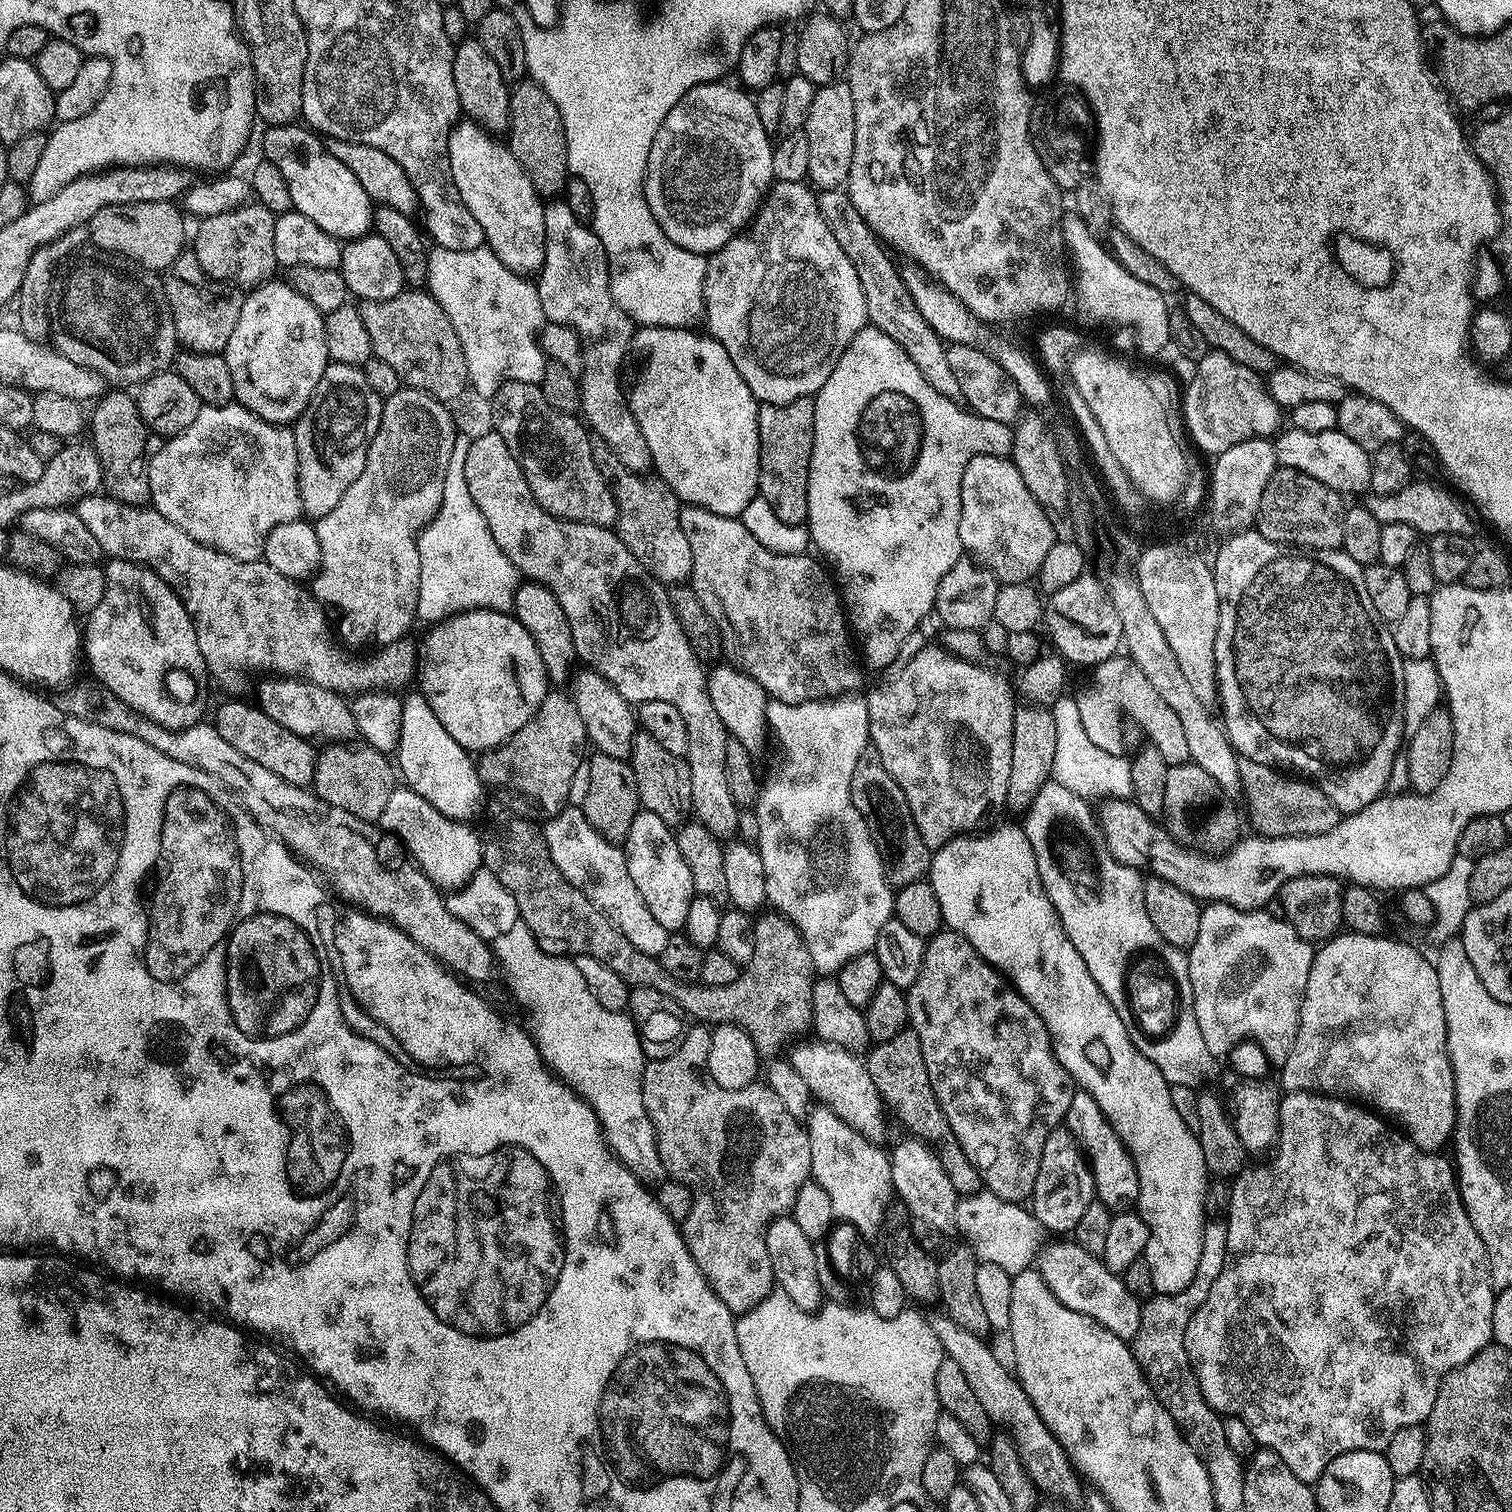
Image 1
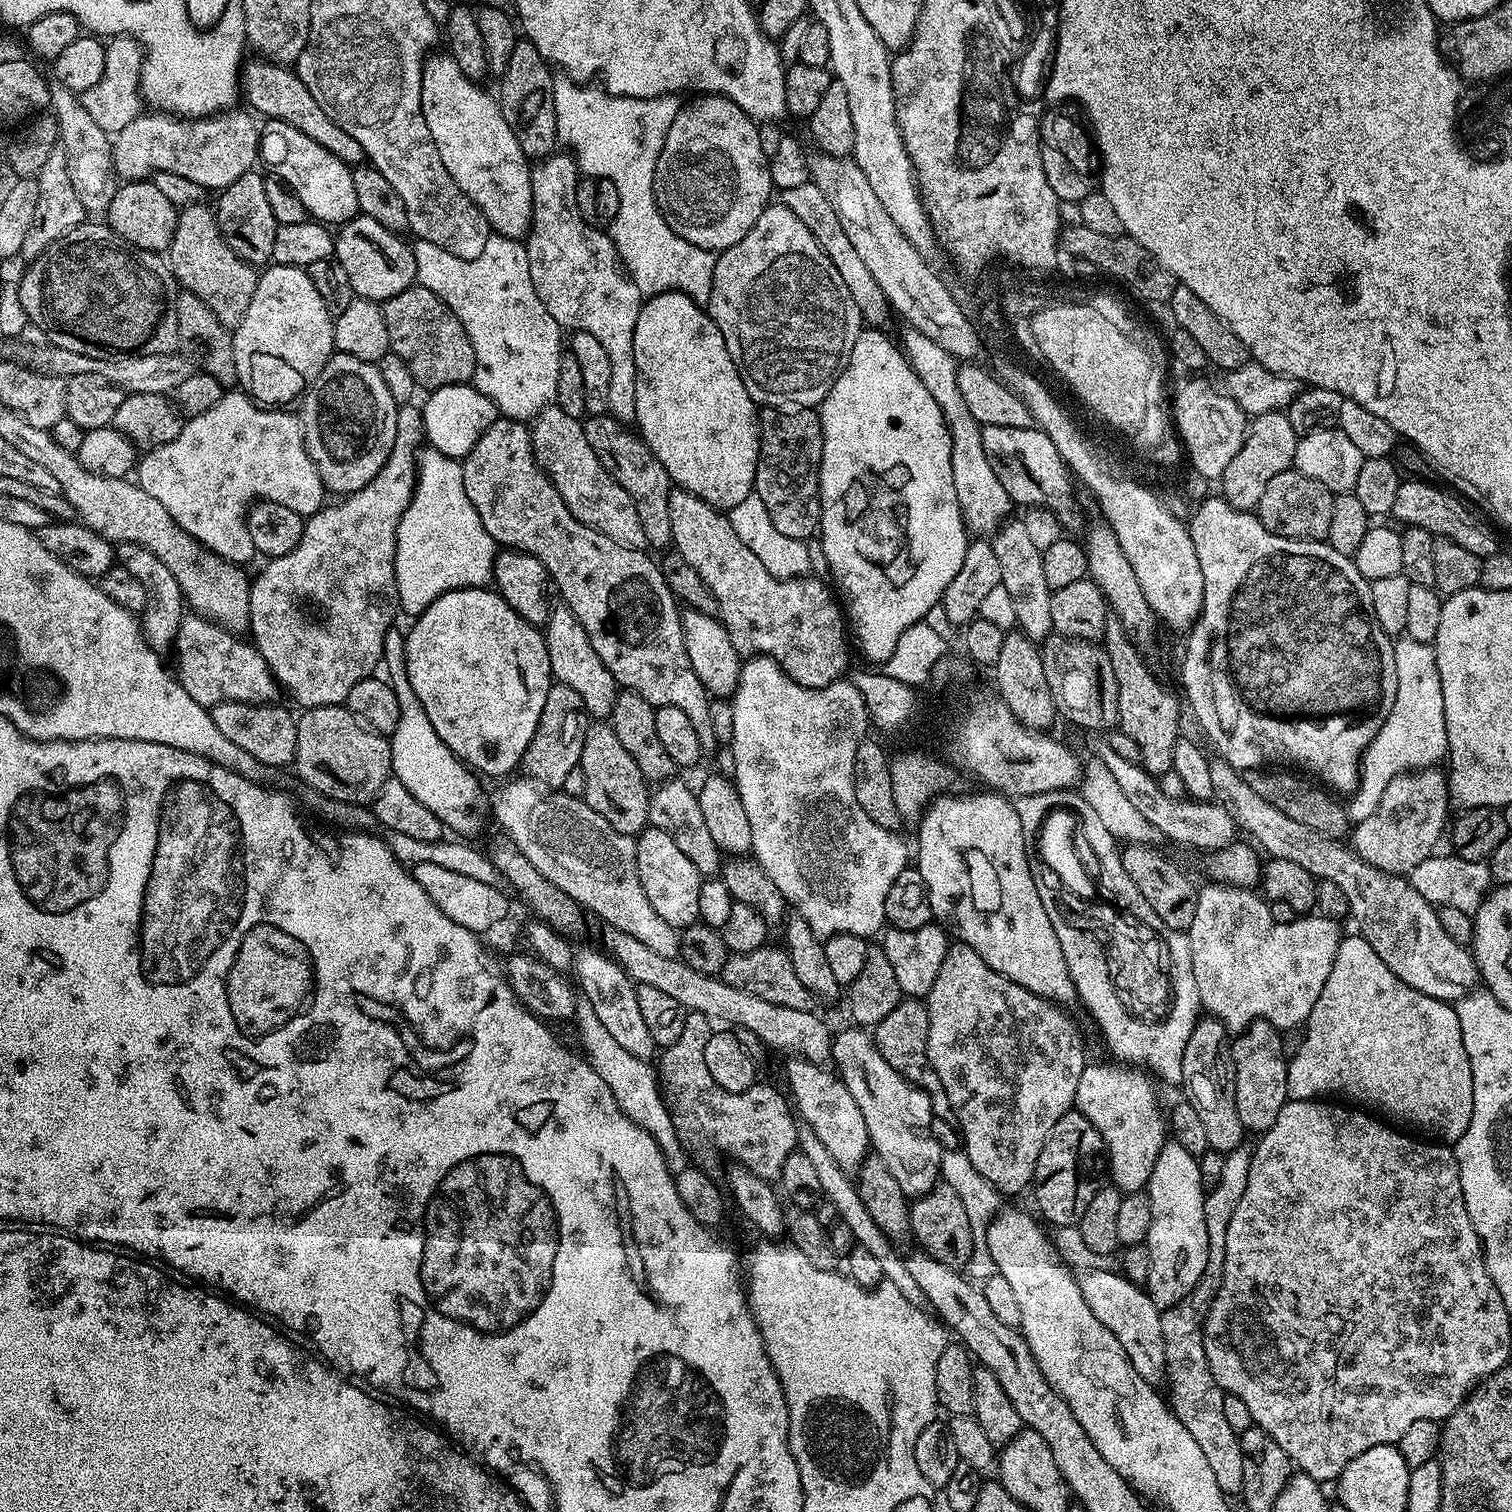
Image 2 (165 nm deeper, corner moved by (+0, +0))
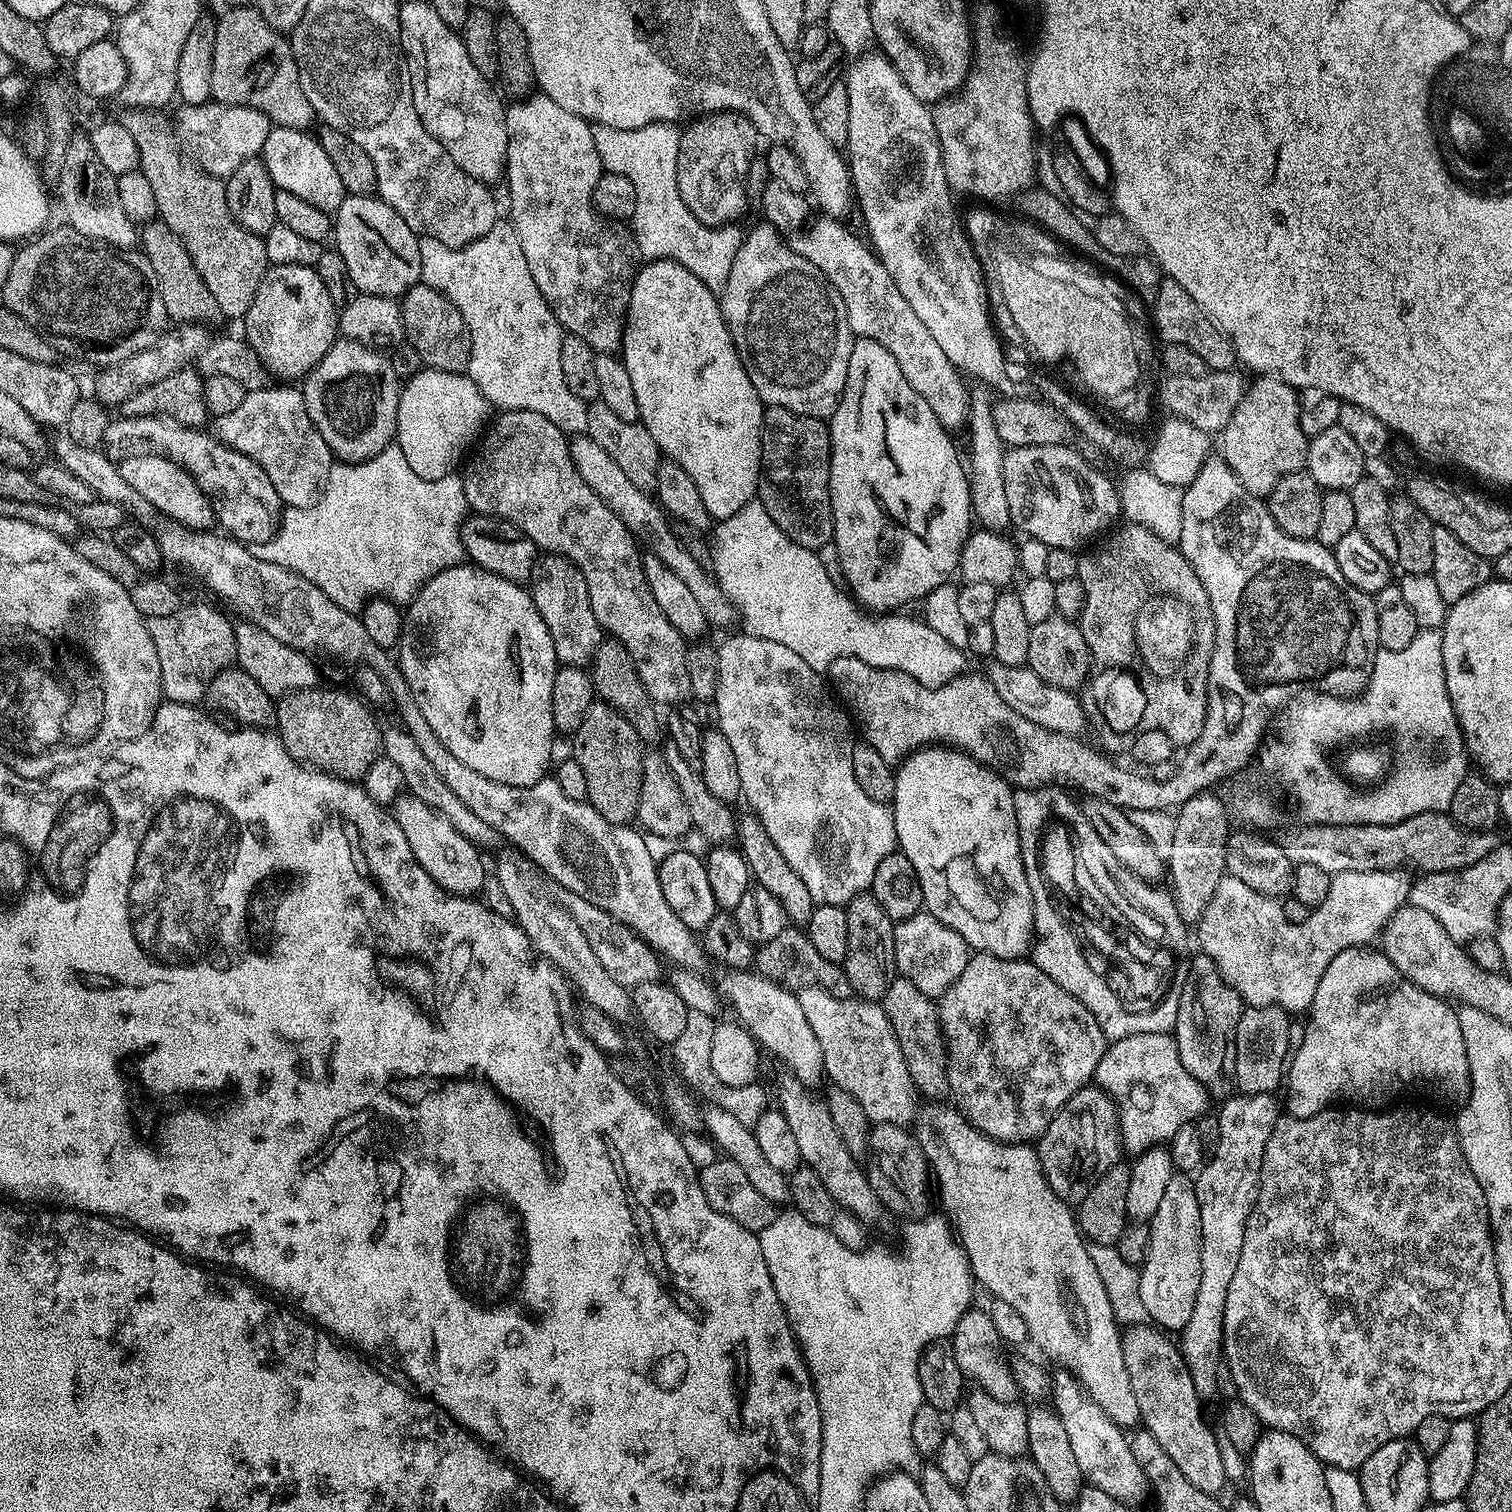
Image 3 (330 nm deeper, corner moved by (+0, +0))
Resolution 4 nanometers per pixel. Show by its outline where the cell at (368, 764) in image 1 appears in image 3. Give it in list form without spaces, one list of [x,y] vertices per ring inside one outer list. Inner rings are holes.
[[[317,686],[288,692],[276,700],[275,731],[286,750],[301,764],[337,776],[363,781],[366,770],[382,756],[382,725],[359,695],[340,688]]]

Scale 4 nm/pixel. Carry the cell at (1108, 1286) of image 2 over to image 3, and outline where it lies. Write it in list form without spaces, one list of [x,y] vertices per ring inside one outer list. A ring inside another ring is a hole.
[[[1132,1326],[1123,1333],[1122,1358],[1130,1374],[1134,1398],[1138,1398],[1140,1418],[1146,1431],[1158,1438],[1158,1446],[1174,1458],[1174,1466],[1186,1474],[1186,1479],[1194,1482],[1198,1490],[1216,1494],[1224,1484],[1221,1441],[1214,1428],[1212,1433],[1211,1426],[1204,1421],[1204,1412],[1200,1409],[1202,1397],[1194,1390],[1194,1378],[1190,1378],[1190,1370],[1179,1347],[1167,1338],[1156,1326]]]

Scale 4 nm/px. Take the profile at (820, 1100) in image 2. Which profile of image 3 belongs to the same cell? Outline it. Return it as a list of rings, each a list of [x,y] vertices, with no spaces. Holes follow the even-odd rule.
[[[736,970],[731,973],[728,980],[728,994],[726,1000],[737,1012],[739,1021],[755,1037],[760,1048],[765,1053],[777,1056],[785,1064],[787,1071],[798,1078],[807,1088],[819,1089],[820,1083],[825,1083],[826,1073],[824,1070],[824,1059],[822,1058],[822,1046],[818,1046],[818,1037],[814,1030],[810,1030],[810,1022],[806,1022],[806,1014],[802,1014],[800,997],[793,989],[783,988],[781,984],[775,984],[770,978],[760,975],[755,970]]]

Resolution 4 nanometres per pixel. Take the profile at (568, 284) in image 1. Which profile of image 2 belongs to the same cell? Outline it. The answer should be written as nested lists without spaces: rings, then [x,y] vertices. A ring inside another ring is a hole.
[[[571,155],[545,156],[543,160],[533,163],[532,170],[532,221],[528,227],[526,247],[530,262],[530,282],[534,282],[534,290],[550,310],[550,318],[560,324],[561,329],[572,332],[585,332],[598,338],[610,358],[610,394],[608,395],[607,415],[621,422],[632,422],[636,418],[636,367],[634,366],[634,326],[638,322],[638,314],[642,297],[638,286],[629,280],[622,271],[620,255],[611,235],[586,223],[582,214],[578,214],[576,201],[576,184],[582,179],[582,173]]]

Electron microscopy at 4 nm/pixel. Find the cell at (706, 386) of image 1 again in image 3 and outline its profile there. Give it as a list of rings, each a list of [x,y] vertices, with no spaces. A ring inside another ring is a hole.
[[[654,260],[645,263],[637,271],[632,283],[628,319],[624,322],[622,359],[626,366],[626,374],[630,374],[630,386],[634,386],[634,398],[638,398],[639,423],[643,424],[646,430],[650,430],[650,438],[654,438],[661,453],[678,466],[682,466],[682,470],[686,470],[686,474],[690,474],[694,486],[698,486],[698,494],[702,498],[702,503],[706,505],[706,510],[712,515],[713,521],[719,522],[730,518],[730,514],[738,514],[738,510],[742,510],[742,506],[757,499],[760,486],[760,428],[764,424],[766,405],[761,400],[758,390],[754,390],[754,382],[750,382],[750,378],[738,358],[736,347],[730,338],[730,330],[724,321],[724,315],[720,313],[720,301],[717,293],[711,292],[701,280],[694,278],[694,274],[690,274],[690,270],[681,269],[678,262]]]

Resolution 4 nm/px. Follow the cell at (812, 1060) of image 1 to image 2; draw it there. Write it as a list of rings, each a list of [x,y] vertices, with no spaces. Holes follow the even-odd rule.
[[[605,927],[603,951],[611,956],[623,968],[624,973],[636,984],[654,986],[663,990],[670,998],[675,998],[688,1012],[700,1012],[713,1021],[725,1020],[728,1026],[745,1027],[754,1030],[774,1053],[788,1052],[804,1057],[805,1060],[828,1062],[832,1060],[833,1033],[819,1020],[816,1012],[806,1010],[790,1010],[786,1006],[778,1006],[774,1002],[766,1002],[754,994],[746,994],[746,990],[734,990],[734,986],[726,986],[726,982],[714,976],[698,974],[698,970],[690,970],[686,962],[671,956],[662,958],[662,954],[654,954],[650,946],[642,946],[638,938],[630,938],[630,934],[622,934],[622,930]]]

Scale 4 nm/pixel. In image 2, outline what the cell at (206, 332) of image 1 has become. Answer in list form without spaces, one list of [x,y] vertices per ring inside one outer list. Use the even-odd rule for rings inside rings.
[[[207,203],[188,204],[179,209],[176,217],[176,229],[172,244],[166,249],[168,267],[171,268],[176,283],[185,292],[192,292],[210,310],[214,310],[214,318],[222,326],[230,330],[237,328],[250,306],[250,298],[254,298],[254,290],[258,272],[248,264],[222,238],[220,228],[216,224],[216,214]]]

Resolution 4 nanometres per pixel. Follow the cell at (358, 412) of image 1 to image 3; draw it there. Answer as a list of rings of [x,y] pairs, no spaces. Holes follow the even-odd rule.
[[[337,338],[328,353],[318,362],[318,366],[308,373],[302,391],[306,410],[333,457],[345,464],[360,464],[363,460],[374,458],[395,441],[401,387],[401,381],[397,380],[392,361],[387,355],[353,340]]]

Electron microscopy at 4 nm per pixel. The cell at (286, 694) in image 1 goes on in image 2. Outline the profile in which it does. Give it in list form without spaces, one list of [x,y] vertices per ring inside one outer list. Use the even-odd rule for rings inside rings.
[[[195,614],[185,615],[176,631],[175,652],[174,675],[182,690],[186,690],[186,694],[190,694],[190,698],[203,708],[210,710],[222,702],[271,704],[279,697],[276,695],[281,695],[280,685],[255,644],[213,620],[205,620]]]

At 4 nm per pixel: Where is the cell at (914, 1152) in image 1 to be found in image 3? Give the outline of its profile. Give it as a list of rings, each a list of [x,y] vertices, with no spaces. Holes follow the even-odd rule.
[[[802,988],[798,995],[802,1014],[806,1014],[806,1022],[810,1022],[810,1030],[822,1046],[827,1079],[854,1094],[873,1125],[911,1125],[918,1116],[918,1093],[883,1007],[874,1000],[834,998],[821,988]]]

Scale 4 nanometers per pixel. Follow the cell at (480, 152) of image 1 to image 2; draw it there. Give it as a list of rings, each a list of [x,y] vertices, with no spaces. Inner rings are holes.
[[[433,51],[424,61],[422,70],[422,114],[426,118],[426,130],[434,138],[434,146],[438,146],[438,154],[442,158],[442,166],[454,178],[457,186],[468,195],[470,202],[486,218],[489,229],[497,236],[514,238],[523,241],[528,235],[528,227],[532,221],[532,170],[530,161],[525,156],[522,146],[518,146],[518,138],[514,138],[514,130],[510,130],[510,122],[500,109],[500,101],[492,96],[477,81],[466,78],[458,68],[458,62],[449,56],[447,51]]]

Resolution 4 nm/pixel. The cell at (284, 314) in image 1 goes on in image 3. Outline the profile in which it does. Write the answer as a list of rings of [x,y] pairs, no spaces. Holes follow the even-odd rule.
[[[277,264],[264,273],[258,294],[254,294],[254,302],[250,302],[250,310],[244,315],[242,327],[243,339],[248,341],[269,377],[277,376],[280,382],[300,382],[318,366],[338,338],[338,305],[330,298],[326,286],[322,286],[322,278],[315,267]]]

